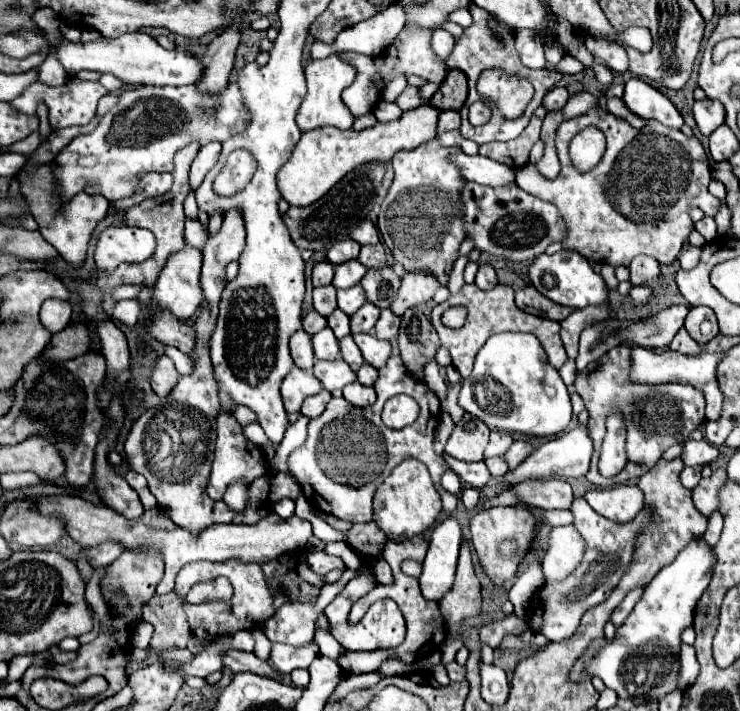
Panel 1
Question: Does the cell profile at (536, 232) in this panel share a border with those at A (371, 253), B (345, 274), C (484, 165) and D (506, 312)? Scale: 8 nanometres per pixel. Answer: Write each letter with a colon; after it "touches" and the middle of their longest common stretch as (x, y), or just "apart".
A: apart
B: apart
C: touches (490, 185)
D: apart

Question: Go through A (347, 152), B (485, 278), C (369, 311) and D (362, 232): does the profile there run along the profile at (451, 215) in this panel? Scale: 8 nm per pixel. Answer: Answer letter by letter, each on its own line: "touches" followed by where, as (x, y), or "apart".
A: touches (411, 149)
B: apart
C: apart
D: touches (379, 232)

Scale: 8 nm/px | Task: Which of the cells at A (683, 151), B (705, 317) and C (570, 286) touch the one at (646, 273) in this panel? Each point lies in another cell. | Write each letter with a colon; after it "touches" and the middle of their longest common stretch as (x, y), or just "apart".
A: touches (645, 255)
B: apart
C: apart

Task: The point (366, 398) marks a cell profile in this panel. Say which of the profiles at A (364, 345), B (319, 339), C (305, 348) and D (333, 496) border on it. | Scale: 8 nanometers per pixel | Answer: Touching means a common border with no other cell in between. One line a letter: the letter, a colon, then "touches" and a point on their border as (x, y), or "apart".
A: apart
B: apart
C: apart
D: touches (362, 407)

